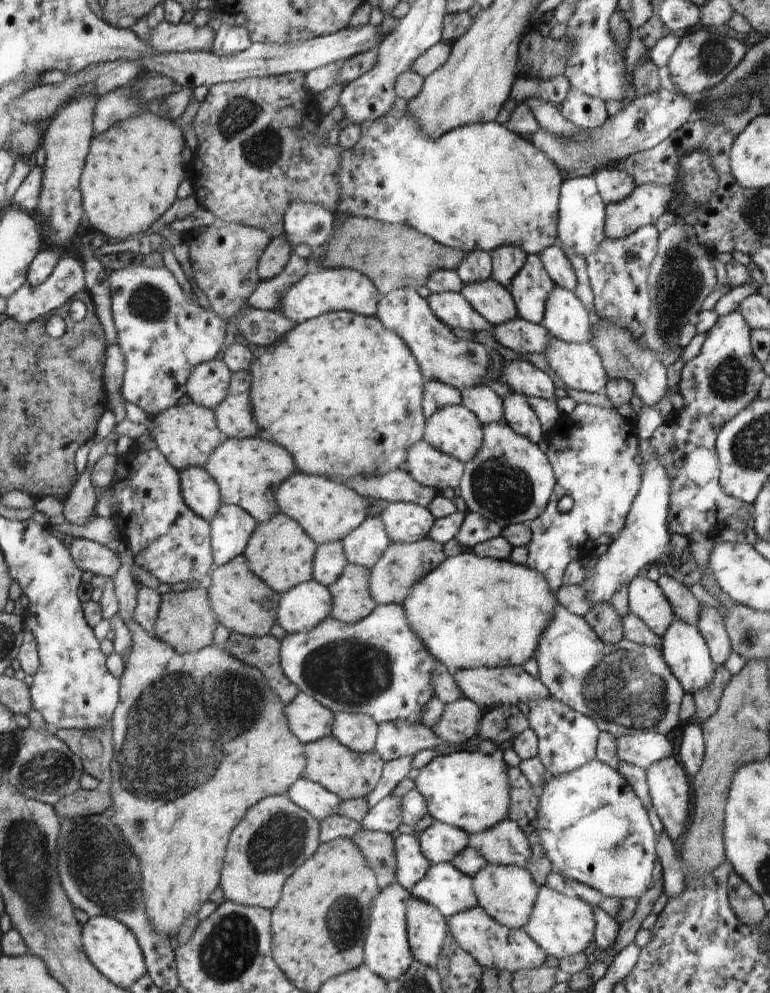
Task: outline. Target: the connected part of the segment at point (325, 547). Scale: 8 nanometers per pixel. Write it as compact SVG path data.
M341 541L322 543L313 558L314 580L324 586L335 583L346 570L347 564Z

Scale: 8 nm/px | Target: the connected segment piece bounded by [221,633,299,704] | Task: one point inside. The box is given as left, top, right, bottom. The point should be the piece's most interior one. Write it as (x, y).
(263, 652)

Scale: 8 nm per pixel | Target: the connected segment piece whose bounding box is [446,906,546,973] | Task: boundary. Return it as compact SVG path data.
M476 906L463 913L449 916L447 930L457 943L474 957L474 960L485 969L499 971L523 971L544 966L546 953L525 929L509 929L501 925L485 909Z

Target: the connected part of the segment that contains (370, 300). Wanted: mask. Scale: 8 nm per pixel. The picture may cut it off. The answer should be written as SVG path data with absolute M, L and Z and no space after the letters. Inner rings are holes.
M322 268L317 273L306 273L283 298L279 309L284 316L296 324L330 311L350 311L364 316L378 314L380 292L364 273L350 269Z

